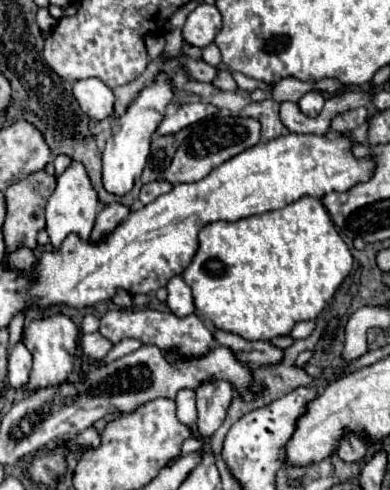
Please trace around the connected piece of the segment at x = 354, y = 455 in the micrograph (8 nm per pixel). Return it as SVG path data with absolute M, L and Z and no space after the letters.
M344 432L344 436L340 438L340 444L338 444L336 452L346 462L358 462L358 460L362 460L366 456L366 444L360 440L358 434Z

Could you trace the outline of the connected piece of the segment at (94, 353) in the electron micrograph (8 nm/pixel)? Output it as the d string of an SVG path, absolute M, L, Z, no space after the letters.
M92 332L92 334L84 334L80 338L80 350L84 356L98 360L112 350L112 344L100 332Z

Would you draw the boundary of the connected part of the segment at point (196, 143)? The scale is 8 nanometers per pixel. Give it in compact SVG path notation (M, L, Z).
M242 116L206 118L194 126L194 136L186 138L178 146L170 168L164 172L164 180L172 182L172 184L198 182L198 180L206 178L216 166L220 166L222 162L234 158L236 154L256 146L258 142L260 142L260 122L256 118L242 118Z

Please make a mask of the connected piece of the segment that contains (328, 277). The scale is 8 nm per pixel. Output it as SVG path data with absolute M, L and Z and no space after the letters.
M310 196L280 210L236 222L206 224L198 234L198 244L196 256L182 272L182 280L192 288L196 312L202 320L212 322L214 328L238 334L244 340L272 340L290 334L300 320L316 320L352 268L352 254L336 232L326 208Z

